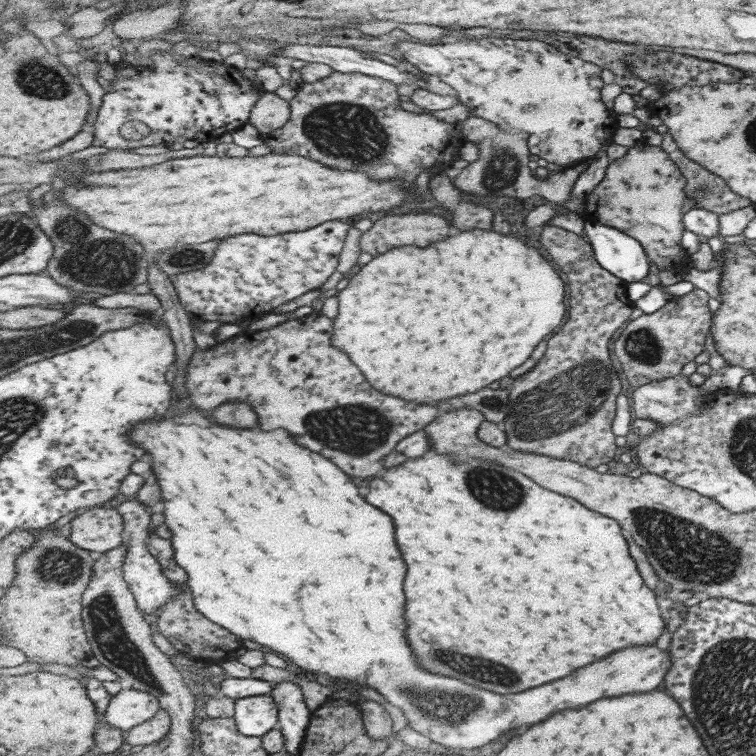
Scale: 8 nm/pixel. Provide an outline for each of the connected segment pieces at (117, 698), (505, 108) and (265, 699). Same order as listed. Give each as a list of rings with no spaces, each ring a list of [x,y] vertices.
[[[126,686],[112,697],[104,716],[106,724],[121,731],[131,731],[155,718],[160,710],[162,704],[157,696]]]
[[[467,36],[467,38],[459,39],[459,42],[455,42],[455,44],[423,44],[405,41],[399,43],[398,50],[405,60],[415,65],[421,72],[427,75],[433,74],[438,76],[441,81],[450,85],[458,93],[459,102],[468,107],[472,116],[490,121],[491,123],[498,125],[501,131],[507,133],[527,133],[527,135],[529,135],[529,149],[532,154],[536,154],[540,158],[545,159],[548,163],[558,165],[560,169],[578,165],[586,160],[591,162],[591,160],[603,150],[605,143],[609,146],[614,144],[613,136],[615,136],[618,126],[613,112],[607,108],[602,100],[604,84],[601,79],[601,72],[603,72],[603,69],[597,66],[597,64],[581,60],[575,56],[563,54],[563,52],[559,52],[555,46],[551,46],[551,44],[547,44],[547,42],[541,42],[541,40],[519,40],[519,42],[517,42],[517,40],[471,38],[471,36]]]
[[[272,694],[236,699],[234,720],[245,736],[263,737],[279,727],[279,707]]]

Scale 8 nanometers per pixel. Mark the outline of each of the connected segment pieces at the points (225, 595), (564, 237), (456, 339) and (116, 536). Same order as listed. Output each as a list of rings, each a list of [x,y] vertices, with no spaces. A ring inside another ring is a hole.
[[[191,410],[191,412],[179,414],[175,418],[161,420],[157,424],[155,422],[153,424],[141,424],[139,428],[135,428],[135,442],[143,444],[143,448],[147,448],[146,452],[153,456],[151,471],[155,470],[153,474],[157,475],[163,489],[160,507],[165,516],[165,524],[172,532],[171,540],[176,552],[175,558],[190,575],[188,585],[199,613],[202,613],[208,620],[227,628],[237,636],[242,636],[243,641],[253,641],[254,644],[280,653],[297,670],[303,669],[304,672],[309,674],[327,674],[333,680],[348,681],[357,687],[374,688],[387,700],[388,704],[402,709],[407,718],[408,726],[421,734],[425,734],[433,742],[443,744],[449,750],[473,750],[473,748],[477,750],[477,748],[487,746],[489,742],[495,742],[497,738],[501,738],[503,734],[507,734],[511,730],[531,728],[533,724],[545,722],[547,718],[551,718],[559,710],[567,710],[567,708],[579,710],[579,708],[585,708],[585,706],[589,706],[589,704],[593,704],[593,702],[597,702],[601,698],[653,691],[659,686],[659,682],[665,679],[667,669],[670,667],[669,650],[661,652],[656,644],[641,646],[641,648],[637,648],[637,646],[635,648],[625,648],[621,652],[615,652],[615,656],[611,656],[607,660],[599,660],[599,662],[595,662],[595,664],[591,664],[587,668],[579,668],[579,672],[575,672],[575,676],[567,676],[567,680],[557,680],[557,682],[551,682],[547,686],[527,690],[523,694],[505,694],[505,696],[497,694],[495,696],[493,692],[471,686],[471,684],[467,684],[463,680],[427,672],[425,668],[419,666],[419,662],[415,658],[415,652],[413,652],[413,648],[409,646],[409,640],[407,640],[407,626],[409,624],[405,620],[405,592],[403,592],[403,584],[405,584],[405,576],[407,576],[407,564],[405,564],[403,554],[401,554],[401,550],[397,546],[393,518],[389,514],[385,514],[383,510],[375,508],[373,504],[369,504],[359,494],[359,488],[353,482],[353,478],[338,464],[335,464],[333,460],[329,460],[326,456],[317,454],[317,452],[311,452],[309,448],[303,448],[303,446],[295,444],[295,440],[289,436],[286,428],[278,428],[275,432],[255,432],[255,430],[241,430],[241,428],[225,428],[225,426],[213,424],[209,418],[205,418],[205,414],[201,410]],[[421,700],[427,702],[425,708],[429,708],[429,702],[441,705],[433,718],[429,718],[429,720],[425,718],[425,712],[417,706],[417,702],[421,702]]]
[[[542,225],[537,230],[539,242],[543,245],[543,248],[551,256],[552,260],[563,271],[569,284],[569,306],[570,313],[568,321],[563,325],[563,328],[559,329],[559,332],[555,333],[548,340],[548,350],[545,356],[539,361],[539,364],[530,370],[527,374],[520,376],[514,380],[512,386],[510,386],[510,413],[503,422],[502,427],[508,434],[508,445],[515,449],[521,450],[526,453],[541,454],[545,456],[551,456],[553,458],[561,460],[573,460],[583,465],[587,465],[591,468],[597,468],[601,464],[610,463],[615,456],[617,456],[617,444],[615,444],[615,434],[613,434],[613,420],[617,416],[617,396],[619,396],[625,386],[621,386],[621,376],[611,360],[611,350],[609,350],[609,344],[611,344],[611,338],[617,334],[619,328],[623,328],[625,322],[631,321],[631,314],[633,314],[633,307],[636,306],[635,302],[630,299],[629,295],[629,282],[615,276],[612,272],[609,272],[606,268],[601,266],[601,263],[596,259],[595,250],[593,246],[580,236],[580,234],[559,228],[558,226]]]
[[[473,230],[473,232],[455,231],[451,238],[439,241],[439,244],[431,245],[431,248],[419,248],[417,246],[403,246],[392,249],[381,256],[373,257],[365,266],[361,267],[347,284],[347,286],[336,295],[338,300],[338,315],[334,318],[334,336],[332,344],[339,350],[344,350],[359,368],[363,368],[363,374],[375,388],[383,394],[399,396],[409,402],[438,406],[442,400],[449,400],[464,394],[479,392],[500,381],[522,364],[529,360],[537,344],[545,340],[547,334],[555,332],[565,316],[567,316],[567,284],[559,276],[559,272],[539,254],[541,250],[535,250],[533,246],[527,246],[523,240],[514,237],[514,234],[497,234],[487,230]]]
[[[102,506],[77,513],[68,538],[81,548],[100,555],[124,543],[125,520],[117,508]]]

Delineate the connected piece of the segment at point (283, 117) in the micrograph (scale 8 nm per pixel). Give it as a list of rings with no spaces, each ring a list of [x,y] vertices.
[[[264,92],[255,104],[249,123],[257,128],[262,136],[283,128],[291,119],[290,102],[283,100],[278,94]]]

